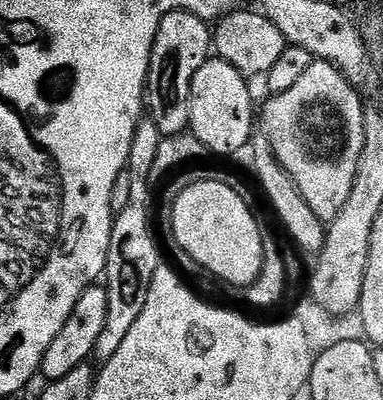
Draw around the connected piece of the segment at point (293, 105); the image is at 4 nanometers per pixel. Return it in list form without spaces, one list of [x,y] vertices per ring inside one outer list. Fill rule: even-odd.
[[[315,59],[291,89],[271,95],[260,108],[261,135],[268,138],[280,166],[284,166],[292,178],[312,214],[323,222],[334,220],[344,202],[348,202],[348,194],[352,194],[356,162],[360,162],[360,150],[364,150],[364,114],[367,111],[358,94],[359,89],[350,84],[339,69]]]

